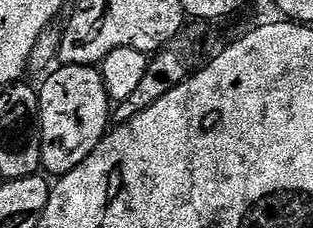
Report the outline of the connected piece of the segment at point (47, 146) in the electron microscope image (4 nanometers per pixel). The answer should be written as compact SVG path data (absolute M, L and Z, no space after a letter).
M62 65L43 83L38 95L38 126L42 128L42 169L61 175L80 167L102 142L112 125L112 102L106 93L101 72L92 65Z

